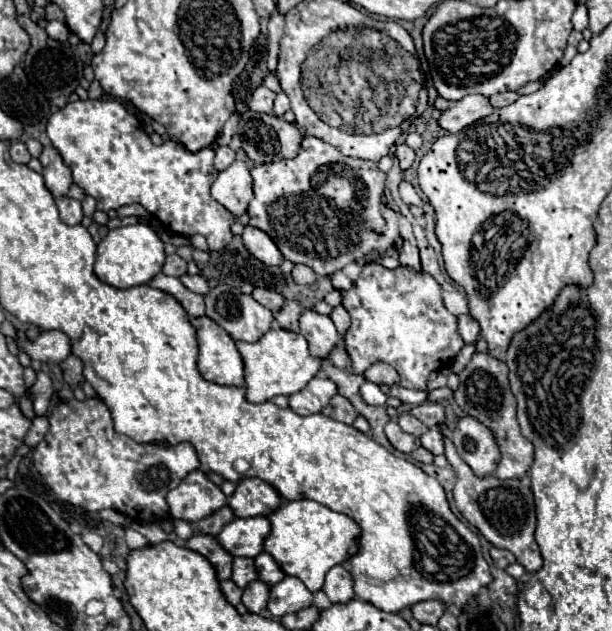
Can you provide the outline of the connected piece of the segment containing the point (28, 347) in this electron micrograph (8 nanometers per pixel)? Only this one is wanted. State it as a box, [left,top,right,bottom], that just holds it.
[18,330,70,362]

